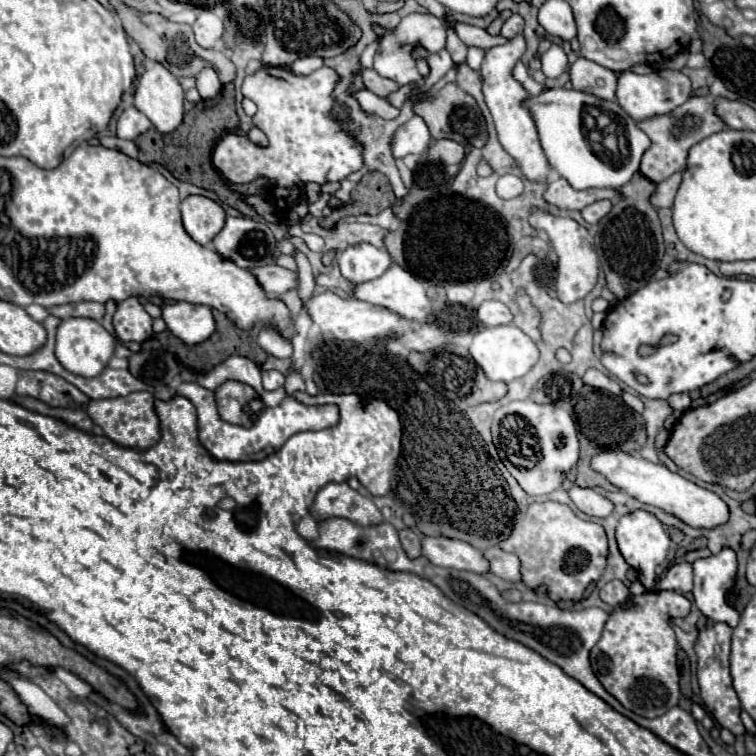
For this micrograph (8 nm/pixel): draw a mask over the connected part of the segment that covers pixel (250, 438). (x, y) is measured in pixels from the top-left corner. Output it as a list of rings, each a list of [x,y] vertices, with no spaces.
[[[181,383],[177,387],[177,393],[193,401],[193,405],[197,407],[197,431],[201,445],[207,449],[209,455],[223,461],[261,461],[275,453],[291,435],[301,431],[334,427],[335,421],[339,421],[339,408],[336,405],[307,406],[299,403],[295,397],[287,395],[277,407],[265,407],[261,413],[257,413],[253,417],[251,427],[231,425],[219,419],[215,391],[209,391],[199,383]]]

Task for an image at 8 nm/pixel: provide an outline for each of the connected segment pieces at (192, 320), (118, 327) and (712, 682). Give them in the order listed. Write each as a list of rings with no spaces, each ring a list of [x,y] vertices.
[[[167,303],[163,305],[163,319],[169,331],[183,343],[203,343],[215,331],[215,319],[211,307],[191,303]]]
[[[129,297],[117,303],[117,311],[113,315],[113,327],[115,327],[115,335],[121,341],[141,343],[149,339],[153,335],[151,323],[153,323],[151,315],[143,309],[137,297]]]
[[[715,623],[713,627],[699,629],[699,637],[695,641],[695,653],[697,653],[697,681],[701,689],[701,699],[705,709],[715,717],[715,721],[729,729],[733,735],[743,735],[745,727],[741,723],[741,705],[735,695],[735,689],[731,685],[731,673],[729,673],[729,649],[731,649],[731,633],[733,629],[723,623]]]

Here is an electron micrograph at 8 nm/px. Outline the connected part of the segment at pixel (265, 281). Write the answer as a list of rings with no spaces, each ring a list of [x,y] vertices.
[[[269,263],[263,267],[251,269],[257,275],[257,281],[267,293],[287,293],[297,287],[297,273],[285,267],[279,267],[277,263]]]

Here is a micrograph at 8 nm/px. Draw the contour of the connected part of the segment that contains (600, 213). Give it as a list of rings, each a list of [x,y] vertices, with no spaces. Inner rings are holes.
[[[595,201],[595,203],[587,205],[581,213],[583,213],[583,219],[587,223],[597,223],[597,221],[601,221],[611,211],[611,207],[613,207],[611,201]]]

